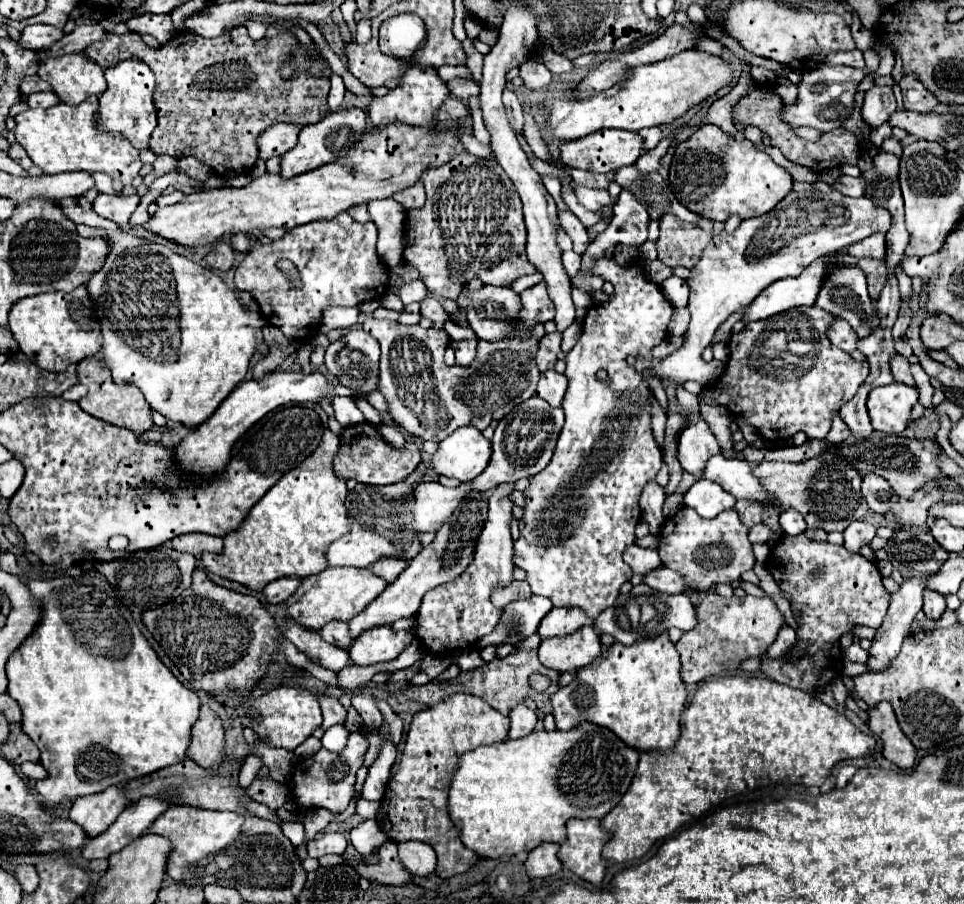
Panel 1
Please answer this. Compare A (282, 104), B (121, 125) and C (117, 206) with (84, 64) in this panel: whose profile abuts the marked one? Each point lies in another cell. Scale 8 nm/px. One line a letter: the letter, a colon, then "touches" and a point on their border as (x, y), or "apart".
A: touches (92, 60)
B: touches (106, 83)
C: apart

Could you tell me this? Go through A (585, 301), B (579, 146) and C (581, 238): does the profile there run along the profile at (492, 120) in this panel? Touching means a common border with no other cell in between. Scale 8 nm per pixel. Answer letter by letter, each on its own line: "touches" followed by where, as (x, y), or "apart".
A: touches (573, 303)
B: apart
C: touches (559, 219)

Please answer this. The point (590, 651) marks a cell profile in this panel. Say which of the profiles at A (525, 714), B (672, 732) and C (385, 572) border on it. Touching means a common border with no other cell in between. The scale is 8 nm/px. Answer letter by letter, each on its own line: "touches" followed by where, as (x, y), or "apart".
A: apart
B: touches (585, 666)
C: apart

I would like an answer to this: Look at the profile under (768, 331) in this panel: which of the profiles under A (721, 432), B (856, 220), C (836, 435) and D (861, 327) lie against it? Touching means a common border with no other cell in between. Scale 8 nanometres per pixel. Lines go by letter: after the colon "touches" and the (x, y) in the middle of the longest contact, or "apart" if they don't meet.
A: touches (718, 405)
B: touches (718, 378)
C: touches (831, 425)
D: touches (824, 310)

